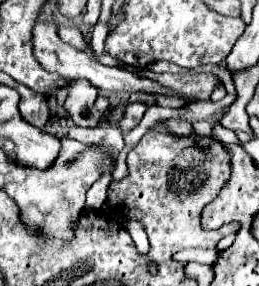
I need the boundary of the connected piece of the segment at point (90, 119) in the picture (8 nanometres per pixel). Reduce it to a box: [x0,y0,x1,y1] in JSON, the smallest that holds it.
[64,80,106,128]

